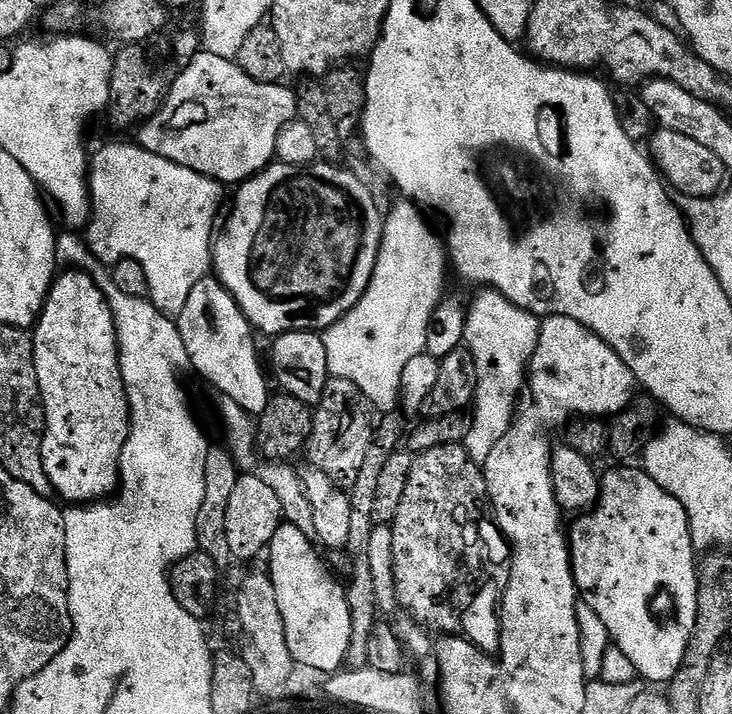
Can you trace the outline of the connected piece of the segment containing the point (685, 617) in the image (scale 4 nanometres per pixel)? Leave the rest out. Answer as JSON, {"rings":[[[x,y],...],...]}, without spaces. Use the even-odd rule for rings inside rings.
{"rings":[[[620,466],[617,472],[603,473],[600,482],[600,499],[595,509],[587,514],[577,515],[573,519],[576,521],[570,524],[567,538],[568,547],[572,553],[572,573],[576,579],[579,599],[588,604],[590,610],[594,610],[594,614],[598,614],[598,618],[602,618],[602,623],[606,625],[608,631],[609,641],[615,648],[622,650],[622,654],[626,654],[626,658],[630,658],[630,662],[634,662],[637,673],[645,681],[653,680],[654,683],[660,684],[656,686],[664,686],[674,678],[674,674],[678,674],[678,666],[682,666],[682,658],[686,654],[686,642],[690,642],[690,634],[694,634],[694,618],[698,614],[698,594],[696,593],[698,556],[692,546],[692,535],[688,529],[688,515],[682,502],[678,502],[678,498],[674,498],[669,492],[662,490],[662,486],[658,486],[658,482],[654,482],[654,478],[650,478],[647,472],[639,467],[636,467],[637,469],[628,467],[632,466]]]}

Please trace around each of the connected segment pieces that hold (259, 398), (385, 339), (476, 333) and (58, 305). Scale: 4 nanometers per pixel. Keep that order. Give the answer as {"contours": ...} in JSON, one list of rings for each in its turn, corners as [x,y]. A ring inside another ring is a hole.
{"contours":[[[[209,274],[190,290],[190,299],[187,300],[182,314],[178,318],[178,325],[185,343],[186,354],[189,356],[189,365],[197,368],[210,383],[217,389],[219,395],[230,398],[242,406],[248,415],[259,418],[267,408],[270,399],[268,384],[264,381],[264,372],[260,369],[260,356],[256,353],[256,340],[254,329],[244,316],[244,311],[238,306],[238,302],[224,289],[224,284],[215,275]]],[[[400,198],[400,201],[386,212],[378,258],[374,274],[370,278],[370,286],[366,286],[366,294],[362,294],[359,302],[341,320],[322,332],[329,373],[335,379],[354,382],[354,386],[358,386],[358,390],[362,390],[362,394],[368,399],[369,405],[380,414],[392,414],[397,411],[396,408],[400,404],[402,370],[406,370],[406,362],[410,362],[410,358],[425,351],[424,338],[428,334],[428,324],[432,321],[434,310],[446,296],[444,275],[449,275],[450,272],[446,244],[441,237],[439,240],[432,233],[432,228],[424,221],[423,214],[425,215],[407,198]]],[[[480,290],[466,308],[464,346],[476,364],[477,388],[470,408],[468,433],[462,447],[475,464],[481,466],[490,458],[490,450],[498,446],[502,434],[512,425],[518,411],[520,391],[526,388],[526,373],[538,346],[541,317],[522,310],[495,290]]],[[[64,270],[53,279],[31,338],[40,398],[44,405],[42,462],[52,483],[52,491],[57,497],[61,496],[61,501],[69,500],[67,503],[72,506],[91,506],[107,501],[120,487],[120,459],[128,437],[130,413],[120,369],[114,314],[90,273]]]]}

